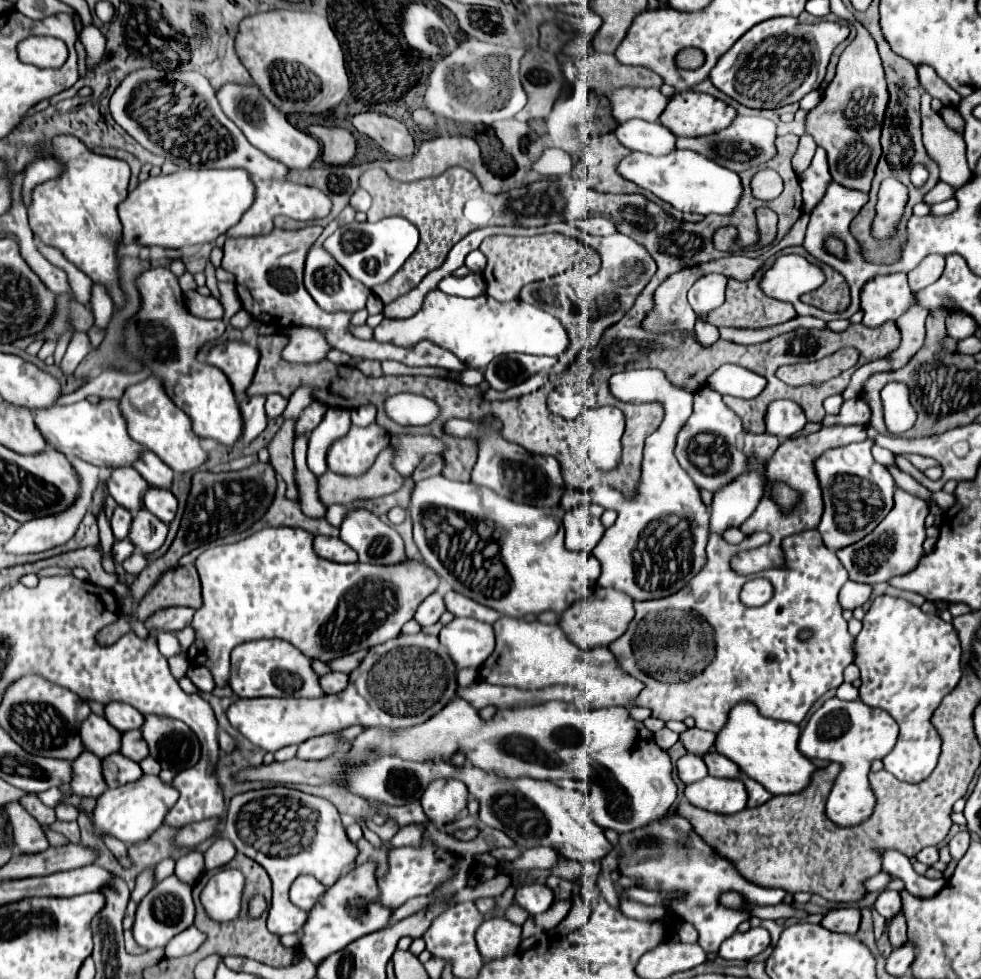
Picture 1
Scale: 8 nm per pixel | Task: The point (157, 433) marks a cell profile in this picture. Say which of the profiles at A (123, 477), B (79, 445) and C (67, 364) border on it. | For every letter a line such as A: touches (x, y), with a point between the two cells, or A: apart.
A: apart
B: touches (128, 428)
C: apart

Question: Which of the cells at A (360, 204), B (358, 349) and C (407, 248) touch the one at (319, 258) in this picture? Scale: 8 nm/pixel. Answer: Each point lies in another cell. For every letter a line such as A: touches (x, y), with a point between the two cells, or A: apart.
A: apart
B: touches (311, 295)
C: touches (345, 269)

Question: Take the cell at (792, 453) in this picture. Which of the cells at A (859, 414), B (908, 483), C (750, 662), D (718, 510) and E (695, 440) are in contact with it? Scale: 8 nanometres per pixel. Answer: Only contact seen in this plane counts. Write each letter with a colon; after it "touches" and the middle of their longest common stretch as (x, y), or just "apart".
A: touches (845, 424)
B: apart
C: touches (798, 533)
D: touches (759, 500)
E: touches (773, 452)

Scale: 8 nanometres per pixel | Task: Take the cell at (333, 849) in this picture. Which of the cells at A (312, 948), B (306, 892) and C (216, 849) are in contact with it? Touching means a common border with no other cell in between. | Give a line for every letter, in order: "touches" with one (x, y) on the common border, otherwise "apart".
A: touches (339, 877)
B: touches (292, 883)
C: touches (229, 841)

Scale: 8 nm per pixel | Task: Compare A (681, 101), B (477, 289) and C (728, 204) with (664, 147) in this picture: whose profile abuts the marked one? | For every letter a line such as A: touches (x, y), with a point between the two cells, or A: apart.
A: touches (667, 128)
B: apart
C: touches (651, 154)

